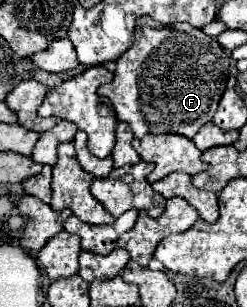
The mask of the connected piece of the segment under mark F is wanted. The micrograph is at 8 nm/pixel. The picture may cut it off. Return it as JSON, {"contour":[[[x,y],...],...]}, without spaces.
{"contour":[[[141,16],[135,26],[133,46],[117,60],[113,72],[113,82],[97,90],[99,96],[111,100],[115,116],[119,122],[127,122],[137,138],[145,134],[181,134],[193,138],[199,128],[213,120],[217,104],[225,92],[225,82],[229,78],[229,56],[219,46],[219,42],[191,24],[163,26],[153,18]]]}

